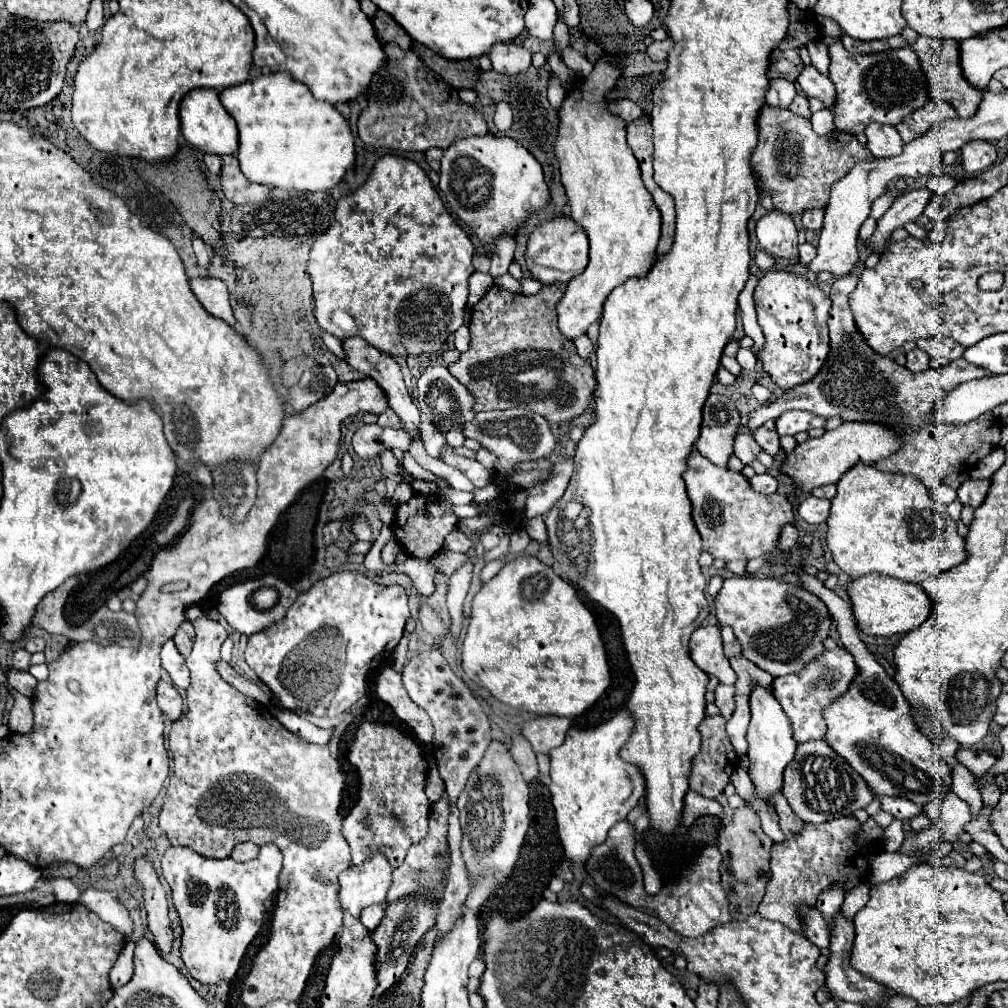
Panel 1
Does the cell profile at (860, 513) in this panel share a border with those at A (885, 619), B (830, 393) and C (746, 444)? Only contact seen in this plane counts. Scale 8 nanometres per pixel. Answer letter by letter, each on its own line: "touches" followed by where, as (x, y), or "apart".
A: touches (886, 576)
B: touches (904, 474)
C: apart

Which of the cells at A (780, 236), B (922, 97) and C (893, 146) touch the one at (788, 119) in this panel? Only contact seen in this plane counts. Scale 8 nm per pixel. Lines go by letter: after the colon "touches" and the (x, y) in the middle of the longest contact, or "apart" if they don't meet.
A: touches (782, 211)
B: touches (845, 132)
C: touches (869, 150)

